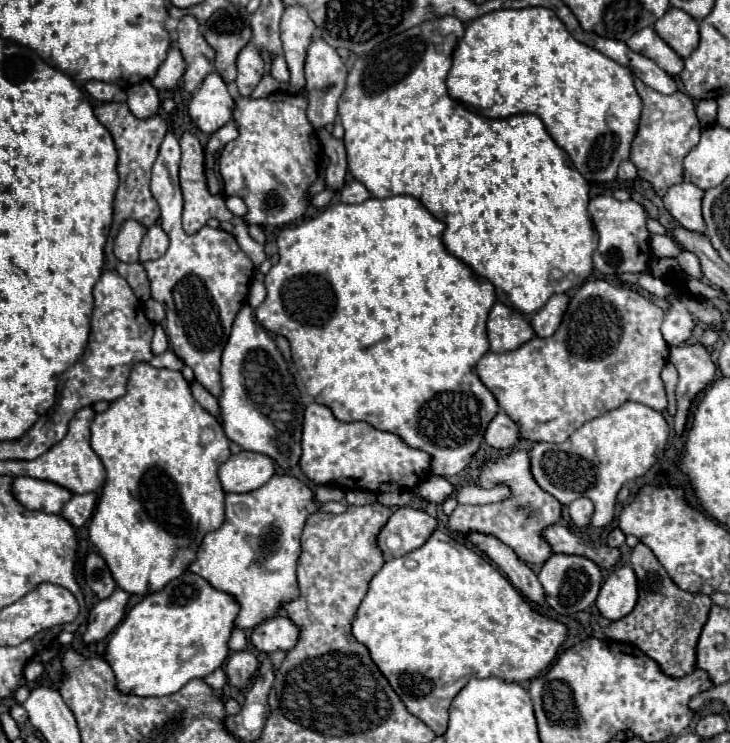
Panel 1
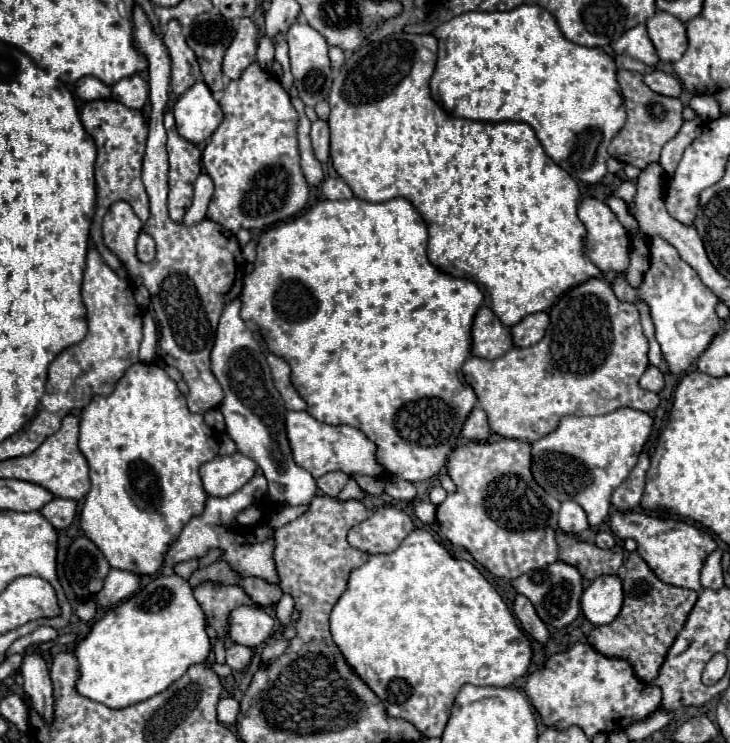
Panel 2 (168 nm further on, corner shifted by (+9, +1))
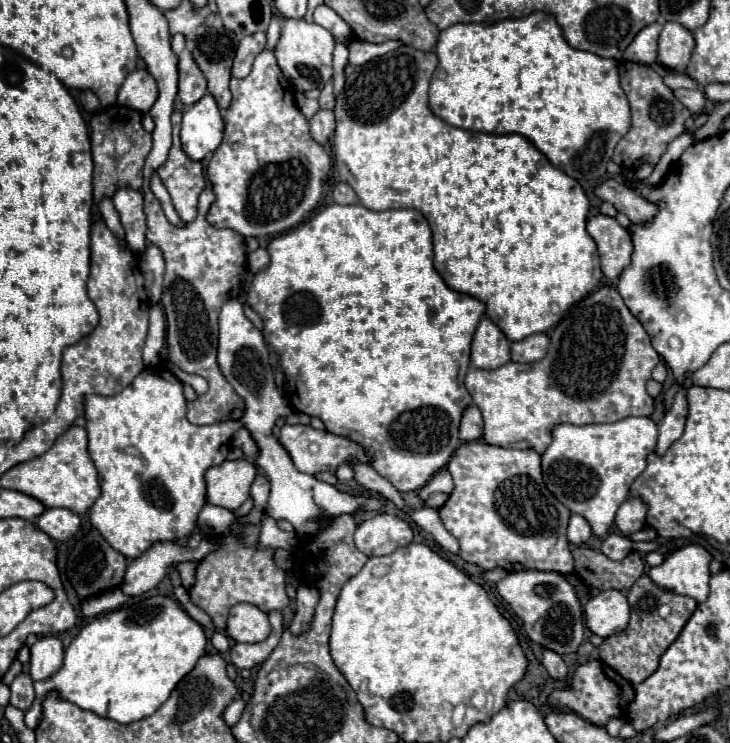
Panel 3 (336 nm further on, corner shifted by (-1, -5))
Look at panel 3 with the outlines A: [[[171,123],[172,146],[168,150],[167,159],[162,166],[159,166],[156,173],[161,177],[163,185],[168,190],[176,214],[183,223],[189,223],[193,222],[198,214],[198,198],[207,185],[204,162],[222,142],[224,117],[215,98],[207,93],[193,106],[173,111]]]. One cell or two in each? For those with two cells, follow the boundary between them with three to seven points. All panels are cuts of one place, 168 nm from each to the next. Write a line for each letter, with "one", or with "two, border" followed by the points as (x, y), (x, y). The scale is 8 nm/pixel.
A: two, border (182, 110), (179, 129), (180, 148), (188, 157), (203, 162)

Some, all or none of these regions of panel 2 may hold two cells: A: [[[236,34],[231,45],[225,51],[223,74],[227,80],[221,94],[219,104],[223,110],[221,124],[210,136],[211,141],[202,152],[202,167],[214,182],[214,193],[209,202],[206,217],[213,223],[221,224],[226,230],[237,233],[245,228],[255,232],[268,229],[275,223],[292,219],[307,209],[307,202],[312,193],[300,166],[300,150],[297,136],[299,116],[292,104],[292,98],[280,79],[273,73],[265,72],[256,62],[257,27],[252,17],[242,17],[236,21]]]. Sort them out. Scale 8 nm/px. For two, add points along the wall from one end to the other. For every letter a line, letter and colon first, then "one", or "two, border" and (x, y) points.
A: two, border (255, 61), (237, 79), (227, 81)

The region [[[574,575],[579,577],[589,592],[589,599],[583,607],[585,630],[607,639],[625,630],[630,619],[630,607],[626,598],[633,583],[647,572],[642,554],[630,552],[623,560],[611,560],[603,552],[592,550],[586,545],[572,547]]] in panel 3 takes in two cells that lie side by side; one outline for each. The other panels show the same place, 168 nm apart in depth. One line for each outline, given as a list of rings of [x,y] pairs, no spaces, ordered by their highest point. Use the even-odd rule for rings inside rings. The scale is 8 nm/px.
[[[582,545],[572,547],[572,556],[574,575],[585,584],[590,597],[611,589],[627,593],[633,583],[647,572],[645,559],[638,551],[616,561],[603,552]]]
[[[605,590],[590,597],[583,607],[585,630],[607,639],[625,630],[630,619],[626,593]]]

